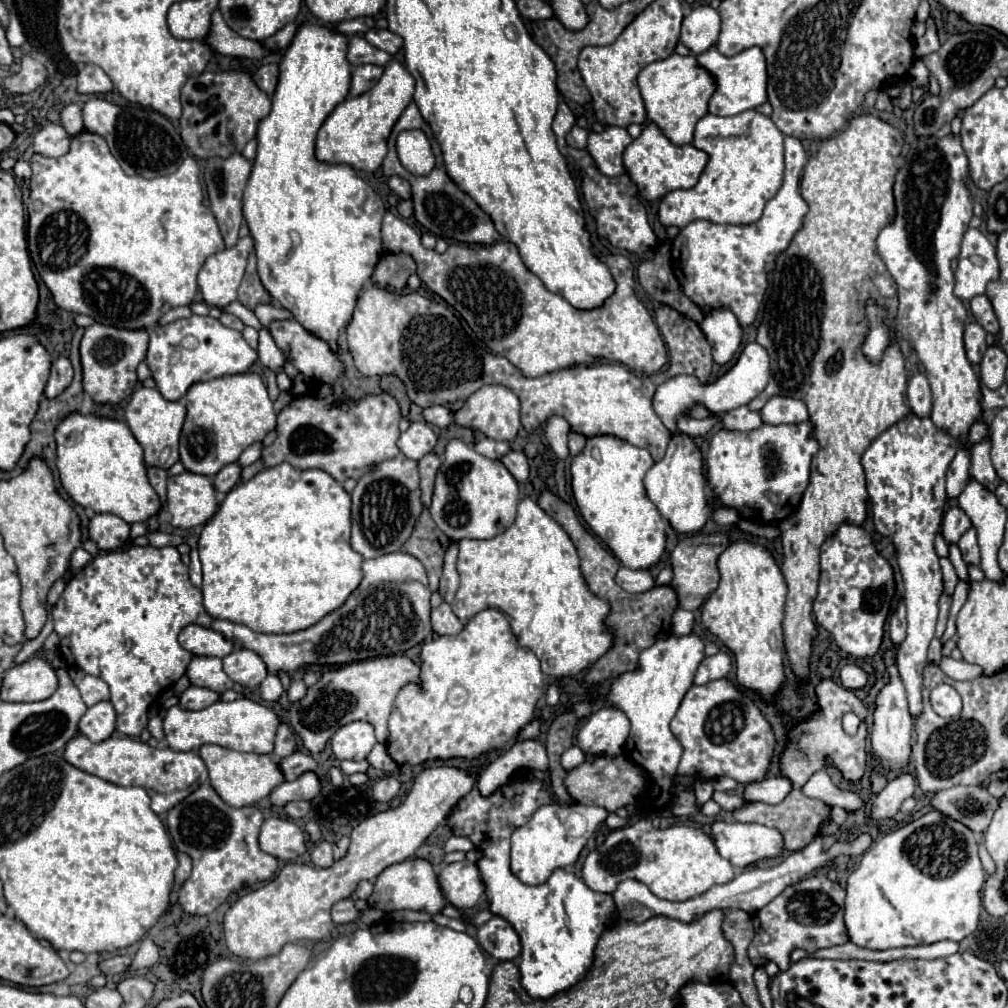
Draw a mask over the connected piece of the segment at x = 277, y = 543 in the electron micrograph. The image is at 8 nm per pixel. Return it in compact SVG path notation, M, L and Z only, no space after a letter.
M281 463L281 465L275 465L271 469L263 469L253 479L233 487L227 493L225 501L219 505L213 519L209 519L201 531L199 557L201 557L201 565L203 565L203 587L201 587L203 605L211 617L247 625L249 629L253 629L257 633L295 633L295 631L309 629L311 625L321 621L327 613L339 609L361 583L363 557L359 557L359 553L355 553L351 549L349 537L351 537L351 495L329 473L325 473L321 469L297 471L289 463Z

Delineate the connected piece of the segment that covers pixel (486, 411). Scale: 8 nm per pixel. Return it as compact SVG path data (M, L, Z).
M485 385L479 391L475 391L465 405L455 413L455 423L459 427L469 427L469 429L477 429L481 431L485 437L489 439L497 439L497 441L513 441L517 431L521 429L521 419L519 419L519 399L517 395L503 387L503 385Z

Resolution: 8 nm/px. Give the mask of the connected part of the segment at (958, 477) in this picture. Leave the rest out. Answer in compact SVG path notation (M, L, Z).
M959 449L947 471L947 497L957 499L959 493L963 493L963 489L967 487L967 481L969 481L969 453L967 449Z

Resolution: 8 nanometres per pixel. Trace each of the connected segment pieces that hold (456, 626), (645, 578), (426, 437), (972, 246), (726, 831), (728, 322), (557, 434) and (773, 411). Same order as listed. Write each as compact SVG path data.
M445 601L431 611L431 625L437 635L455 635L463 629L463 623L457 619L457 615L451 611L451 605Z
M621 567L615 581L629 593L643 593L643 591L649 591L651 587L655 587L655 581L651 577L649 571L643 571L643 569L627 569L627 567Z
M415 421L409 425L405 433L401 433L397 447L401 453L413 461L419 461L423 455L431 453L437 445L437 435L433 433L431 425L425 421Z
M967 229L955 271L955 295L963 301L971 301L983 295L987 283L995 279L999 279L995 247L979 229Z
M717 821L713 823L713 841L717 845L717 851L721 857L729 859L735 869L751 867L763 859L777 859L783 857L783 835L777 829L759 825L759 823L725 823Z
M713 309L705 315L701 329L713 347L713 359L717 365L729 363L741 345L741 325L727 309Z
M557 415L551 417L545 425L545 437L549 441L549 447L559 459L567 459L567 455L569 455L569 447L567 447L569 431L571 431L569 423Z
M771 397L765 407L759 411L763 423L801 423L809 419L807 405L793 397Z

